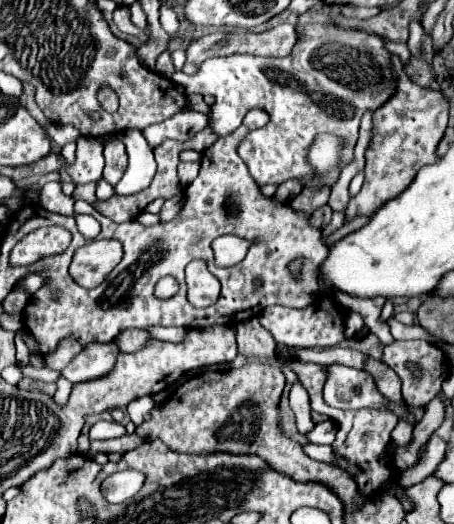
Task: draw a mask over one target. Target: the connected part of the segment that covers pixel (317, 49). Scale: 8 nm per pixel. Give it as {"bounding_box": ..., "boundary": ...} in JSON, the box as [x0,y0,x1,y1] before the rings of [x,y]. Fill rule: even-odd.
{"bounding_box":[172,25,398,187],"boundary":[[[306,25],[292,55],[284,59],[254,55],[214,57],[195,75],[176,71],[172,82],[185,95],[216,97],[216,103],[210,107],[210,119],[212,129],[220,137],[236,129],[254,107],[270,113],[270,123],[250,131],[238,145],[240,159],[262,187],[310,173],[306,149],[310,149],[314,137],[320,133],[330,133],[344,141],[340,169],[352,163],[362,115],[366,111],[376,111],[394,95],[398,73],[392,69],[392,53],[386,51],[380,37],[364,31],[340,29],[338,25]]]}

